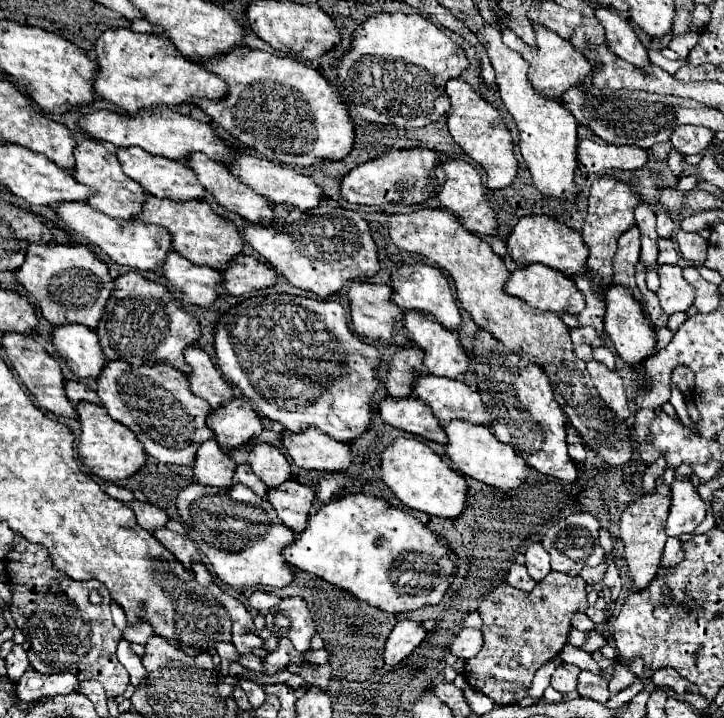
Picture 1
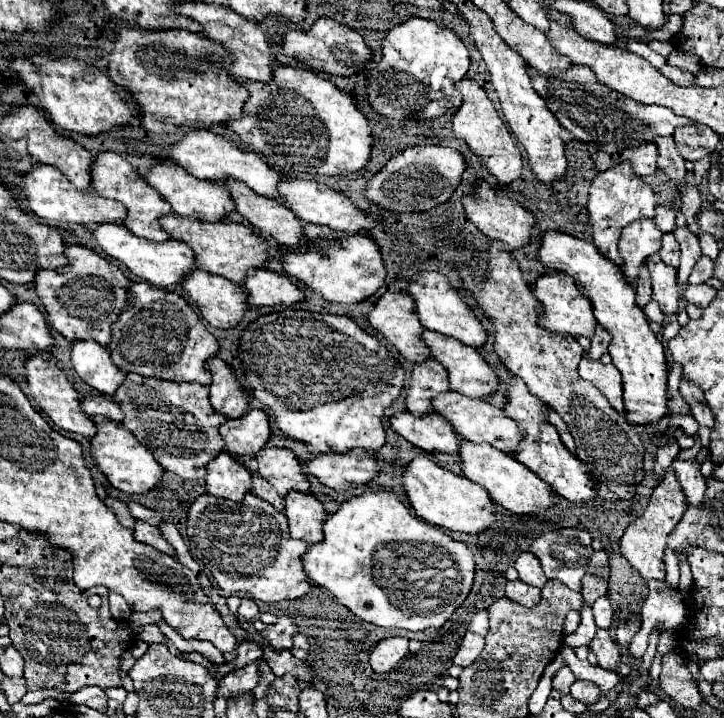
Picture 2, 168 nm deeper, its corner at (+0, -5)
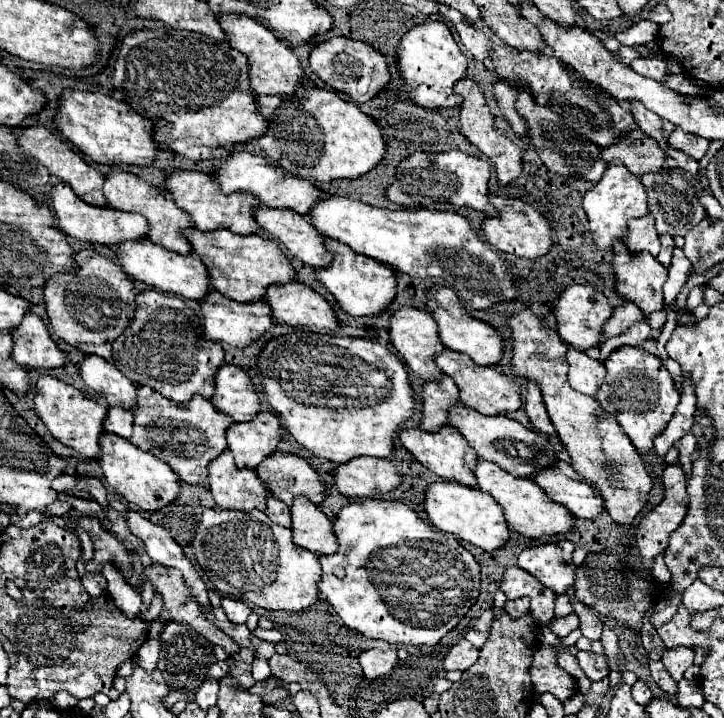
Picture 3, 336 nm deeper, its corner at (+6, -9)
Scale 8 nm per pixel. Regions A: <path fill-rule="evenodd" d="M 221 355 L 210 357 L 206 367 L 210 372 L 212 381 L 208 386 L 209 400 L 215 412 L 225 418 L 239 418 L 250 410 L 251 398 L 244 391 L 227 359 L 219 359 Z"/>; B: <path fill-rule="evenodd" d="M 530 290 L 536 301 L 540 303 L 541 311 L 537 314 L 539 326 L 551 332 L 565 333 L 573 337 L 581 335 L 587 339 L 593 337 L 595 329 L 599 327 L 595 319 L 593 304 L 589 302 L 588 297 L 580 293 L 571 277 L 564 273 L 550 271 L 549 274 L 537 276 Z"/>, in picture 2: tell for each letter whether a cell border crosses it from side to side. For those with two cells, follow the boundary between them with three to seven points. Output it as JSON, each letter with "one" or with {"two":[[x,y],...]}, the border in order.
{"A":"one","B":"one"}

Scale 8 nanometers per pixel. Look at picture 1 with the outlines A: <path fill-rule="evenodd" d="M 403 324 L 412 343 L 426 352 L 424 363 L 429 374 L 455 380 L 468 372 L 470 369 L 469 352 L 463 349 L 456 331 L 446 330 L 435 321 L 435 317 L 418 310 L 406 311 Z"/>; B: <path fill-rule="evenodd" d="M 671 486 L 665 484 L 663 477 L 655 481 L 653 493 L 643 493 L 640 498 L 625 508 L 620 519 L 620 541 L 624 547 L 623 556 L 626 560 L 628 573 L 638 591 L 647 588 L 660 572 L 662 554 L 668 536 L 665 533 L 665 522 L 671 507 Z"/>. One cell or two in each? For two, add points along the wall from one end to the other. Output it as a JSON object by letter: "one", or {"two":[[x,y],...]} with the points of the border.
{"A":"one","B":"one"}

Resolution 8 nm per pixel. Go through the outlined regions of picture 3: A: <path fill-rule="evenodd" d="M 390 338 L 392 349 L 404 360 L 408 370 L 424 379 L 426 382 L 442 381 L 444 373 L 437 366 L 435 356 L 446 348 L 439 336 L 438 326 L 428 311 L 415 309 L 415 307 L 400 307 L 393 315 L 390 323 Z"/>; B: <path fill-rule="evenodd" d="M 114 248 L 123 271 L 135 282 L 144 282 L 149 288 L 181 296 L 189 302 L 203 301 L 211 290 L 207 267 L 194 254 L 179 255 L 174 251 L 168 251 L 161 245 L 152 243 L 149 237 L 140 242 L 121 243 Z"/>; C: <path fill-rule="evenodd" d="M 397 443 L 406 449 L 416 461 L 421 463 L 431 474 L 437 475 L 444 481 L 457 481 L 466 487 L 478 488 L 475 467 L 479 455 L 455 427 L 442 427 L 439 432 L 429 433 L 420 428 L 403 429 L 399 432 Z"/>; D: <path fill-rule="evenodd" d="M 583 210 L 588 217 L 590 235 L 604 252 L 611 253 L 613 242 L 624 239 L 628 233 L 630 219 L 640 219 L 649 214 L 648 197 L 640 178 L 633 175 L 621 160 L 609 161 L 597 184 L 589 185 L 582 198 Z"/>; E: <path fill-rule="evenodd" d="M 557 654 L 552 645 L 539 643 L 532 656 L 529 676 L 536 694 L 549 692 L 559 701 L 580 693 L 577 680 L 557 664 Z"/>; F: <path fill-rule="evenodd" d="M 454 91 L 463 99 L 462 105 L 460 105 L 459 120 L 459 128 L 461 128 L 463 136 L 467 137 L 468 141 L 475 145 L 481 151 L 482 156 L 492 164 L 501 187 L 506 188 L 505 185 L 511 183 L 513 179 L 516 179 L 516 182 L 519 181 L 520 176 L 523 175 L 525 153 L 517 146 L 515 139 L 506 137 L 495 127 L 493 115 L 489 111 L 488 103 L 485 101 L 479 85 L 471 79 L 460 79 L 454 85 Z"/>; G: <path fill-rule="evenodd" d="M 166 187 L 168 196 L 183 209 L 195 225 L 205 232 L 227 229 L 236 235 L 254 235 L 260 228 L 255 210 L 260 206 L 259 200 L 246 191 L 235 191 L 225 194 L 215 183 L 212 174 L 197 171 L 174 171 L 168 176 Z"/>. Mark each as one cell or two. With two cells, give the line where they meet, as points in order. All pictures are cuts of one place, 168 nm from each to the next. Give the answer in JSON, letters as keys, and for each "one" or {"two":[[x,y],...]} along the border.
{"A":"one","B":"one","C":"one","D":"one","E":"one","F":"one","G":"one"}

